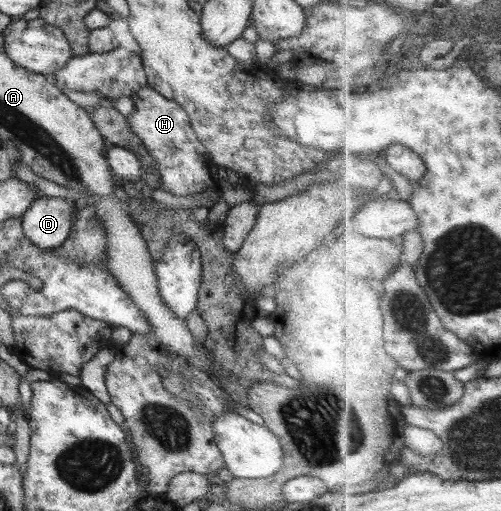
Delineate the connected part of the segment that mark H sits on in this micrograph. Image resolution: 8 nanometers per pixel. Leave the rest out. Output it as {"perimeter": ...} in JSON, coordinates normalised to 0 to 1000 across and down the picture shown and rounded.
{"perimeter":[[[295,166],[281,170],[269,178],[261,188],[267,200],[267,217],[259,225],[251,225],[251,239],[259,247],[259,254],[267,254],[267,262],[275,264],[277,276],[283,276],[291,286],[291,294],[299,297],[299,307],[315,319],[315,337],[319,337],[321,358],[325,362],[317,368],[345,384],[373,384],[411,376],[415,372],[435,372],[439,327],[423,315],[417,295],[399,280],[385,249],[379,249],[375,223],[355,202],[331,194],[319,186],[305,170]]]}

